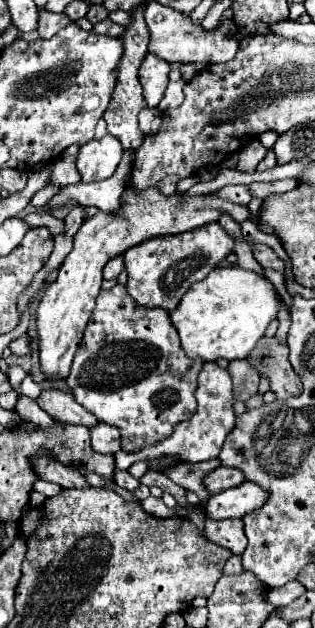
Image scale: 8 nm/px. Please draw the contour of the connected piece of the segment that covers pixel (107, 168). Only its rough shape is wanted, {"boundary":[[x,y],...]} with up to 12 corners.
{"boundary":[[109,134],[83,144],[77,168],[83,182],[109,178],[121,144]]}

